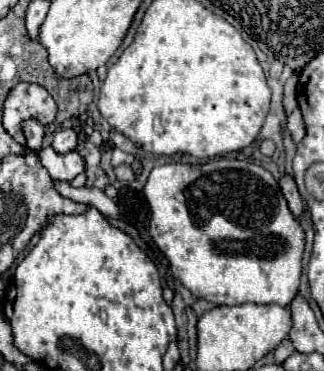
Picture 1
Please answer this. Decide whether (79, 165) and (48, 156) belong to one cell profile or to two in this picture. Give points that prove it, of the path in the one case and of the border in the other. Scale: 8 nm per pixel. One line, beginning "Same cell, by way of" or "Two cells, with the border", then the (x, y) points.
Same cell, by way of (68, 174)

